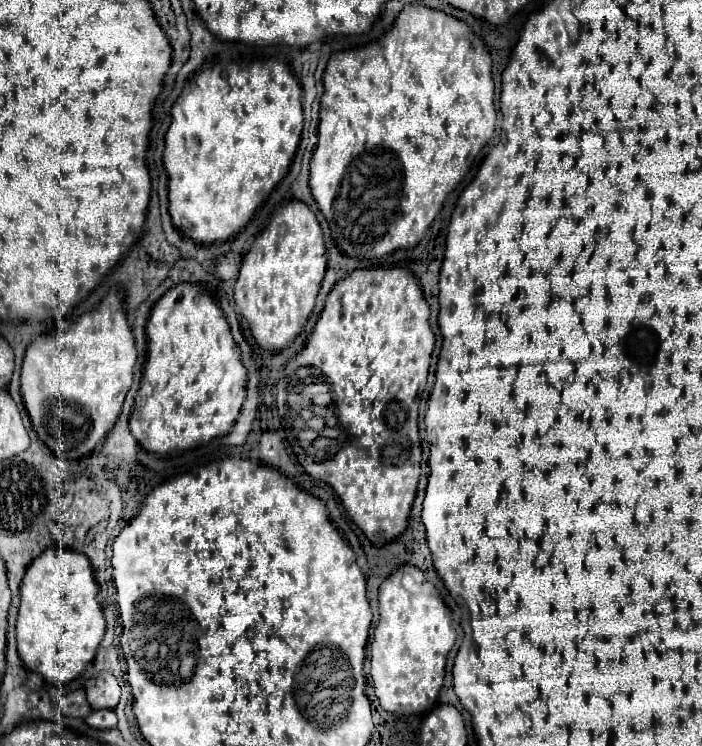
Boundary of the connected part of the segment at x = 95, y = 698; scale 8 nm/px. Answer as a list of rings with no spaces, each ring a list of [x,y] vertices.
[[[102,672],[86,682],[86,698],[92,710],[114,710],[120,702],[120,686],[116,676]]]

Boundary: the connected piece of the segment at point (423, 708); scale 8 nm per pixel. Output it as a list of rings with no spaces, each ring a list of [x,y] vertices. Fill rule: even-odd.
[[[400,566],[382,582],[378,604],[380,622],[370,644],[370,674],[380,706],[392,714],[427,714],[444,682],[446,656],[456,644],[450,610],[426,574],[414,566]]]

